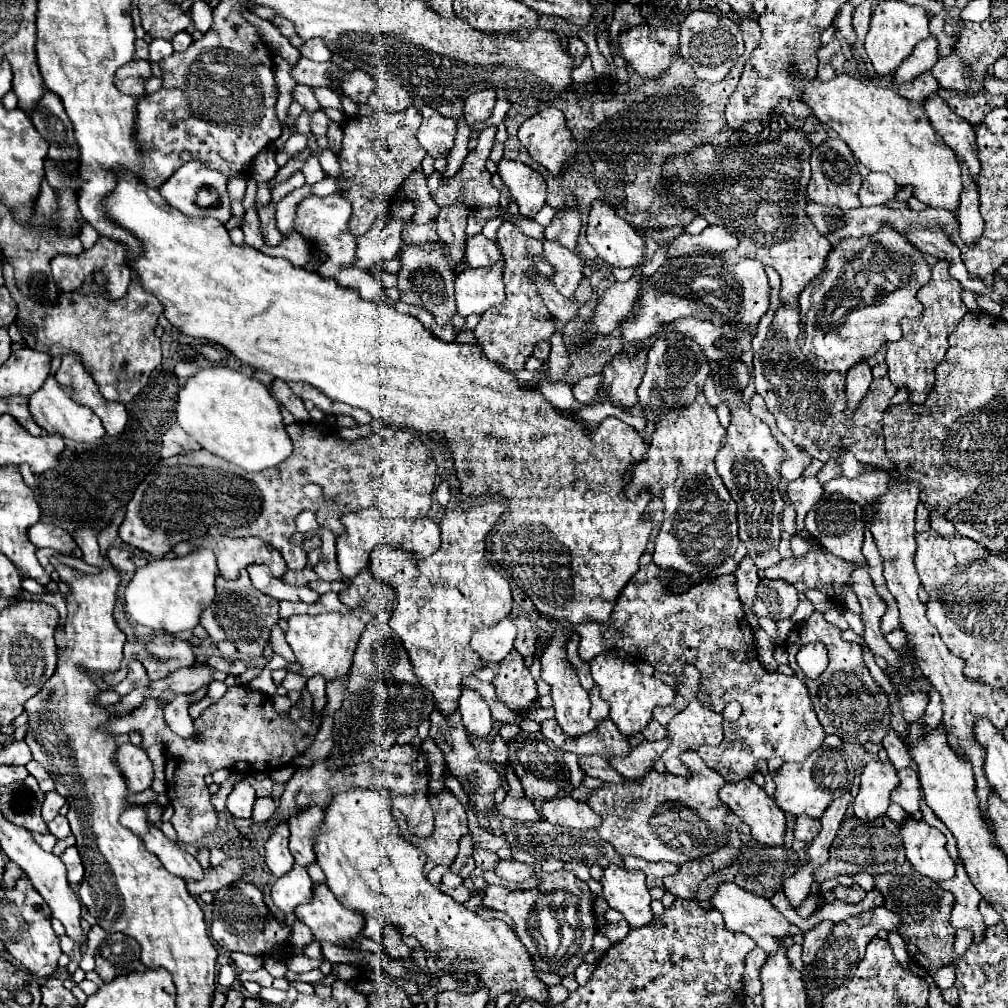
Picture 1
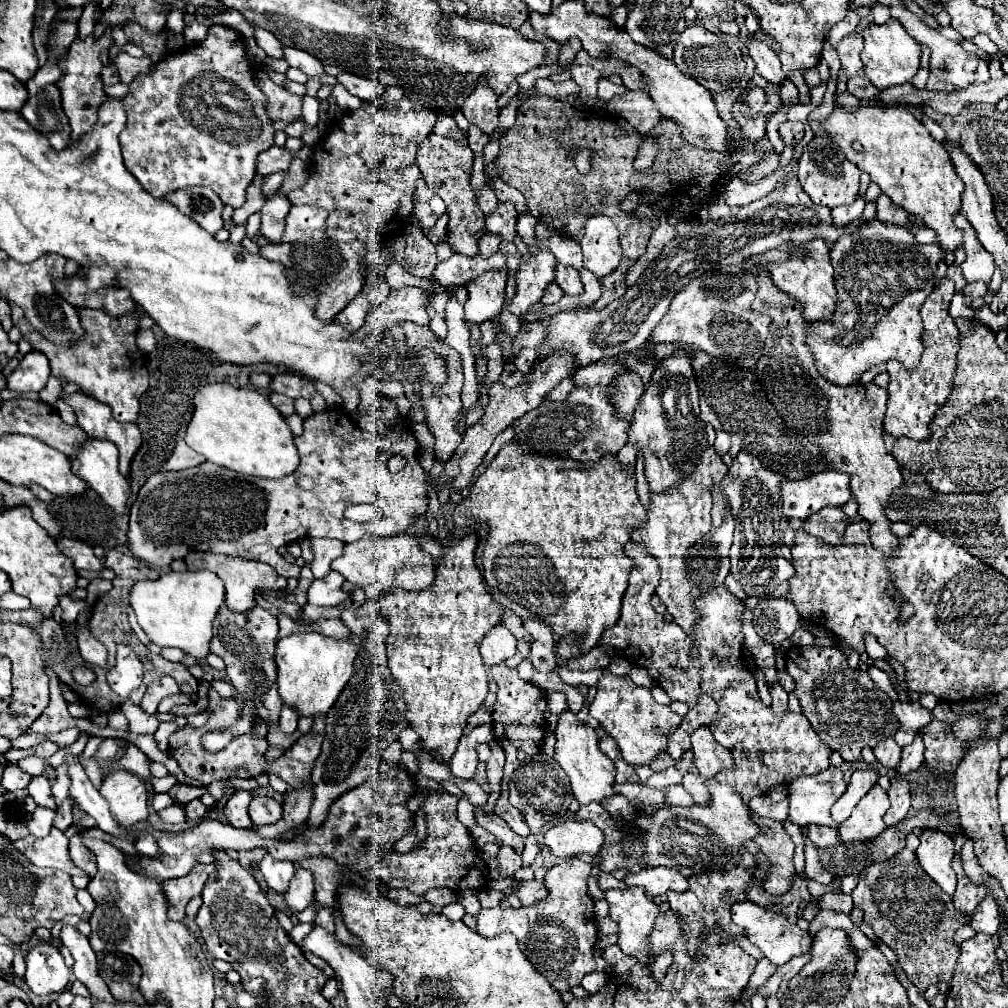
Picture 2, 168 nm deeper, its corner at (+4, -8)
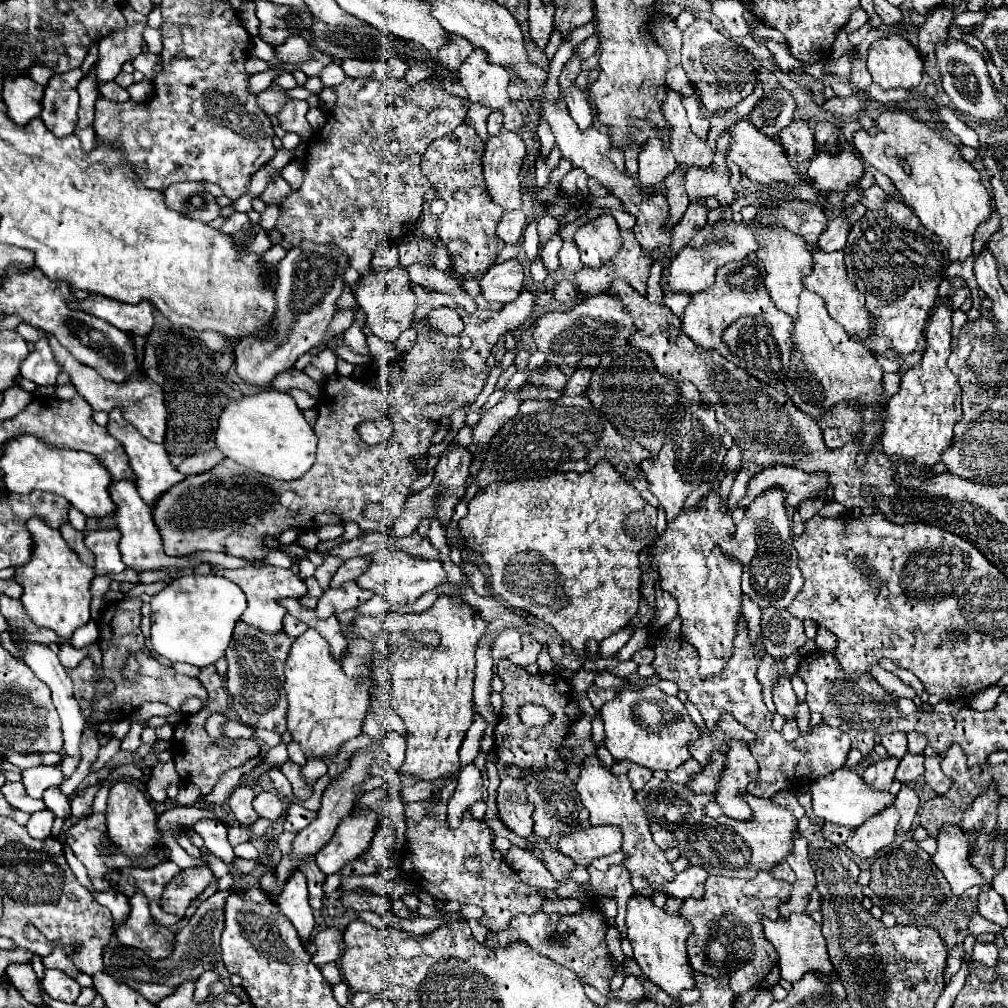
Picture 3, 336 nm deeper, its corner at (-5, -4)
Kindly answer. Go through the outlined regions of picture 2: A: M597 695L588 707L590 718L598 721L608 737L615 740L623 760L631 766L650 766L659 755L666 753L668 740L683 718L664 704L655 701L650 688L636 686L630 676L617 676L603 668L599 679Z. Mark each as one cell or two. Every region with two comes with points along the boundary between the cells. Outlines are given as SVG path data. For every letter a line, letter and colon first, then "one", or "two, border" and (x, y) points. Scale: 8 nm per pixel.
A: one

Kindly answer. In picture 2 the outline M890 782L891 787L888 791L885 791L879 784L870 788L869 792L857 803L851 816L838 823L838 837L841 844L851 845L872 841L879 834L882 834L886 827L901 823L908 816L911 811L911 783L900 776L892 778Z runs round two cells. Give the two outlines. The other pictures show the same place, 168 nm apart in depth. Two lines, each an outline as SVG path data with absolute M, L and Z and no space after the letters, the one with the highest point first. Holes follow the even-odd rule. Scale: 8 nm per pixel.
M900 776L892 778L890 782L891 787L887 791L890 807L884 817L886 827L901 823L911 811L911 783Z
M879 784L857 803L851 816L838 823L838 837L841 844L851 845L872 841L882 834L886 825L885 813L889 810L890 800L887 791Z

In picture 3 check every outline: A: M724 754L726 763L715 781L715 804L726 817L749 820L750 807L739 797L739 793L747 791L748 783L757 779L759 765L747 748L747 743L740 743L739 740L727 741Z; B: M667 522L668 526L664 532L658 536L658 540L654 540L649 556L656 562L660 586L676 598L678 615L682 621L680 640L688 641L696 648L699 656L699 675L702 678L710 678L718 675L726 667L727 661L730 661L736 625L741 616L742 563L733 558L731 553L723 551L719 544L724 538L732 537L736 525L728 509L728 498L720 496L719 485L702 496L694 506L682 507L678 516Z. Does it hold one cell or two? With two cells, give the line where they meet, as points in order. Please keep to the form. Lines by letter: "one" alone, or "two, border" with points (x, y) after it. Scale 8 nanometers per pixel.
A: one
B: one

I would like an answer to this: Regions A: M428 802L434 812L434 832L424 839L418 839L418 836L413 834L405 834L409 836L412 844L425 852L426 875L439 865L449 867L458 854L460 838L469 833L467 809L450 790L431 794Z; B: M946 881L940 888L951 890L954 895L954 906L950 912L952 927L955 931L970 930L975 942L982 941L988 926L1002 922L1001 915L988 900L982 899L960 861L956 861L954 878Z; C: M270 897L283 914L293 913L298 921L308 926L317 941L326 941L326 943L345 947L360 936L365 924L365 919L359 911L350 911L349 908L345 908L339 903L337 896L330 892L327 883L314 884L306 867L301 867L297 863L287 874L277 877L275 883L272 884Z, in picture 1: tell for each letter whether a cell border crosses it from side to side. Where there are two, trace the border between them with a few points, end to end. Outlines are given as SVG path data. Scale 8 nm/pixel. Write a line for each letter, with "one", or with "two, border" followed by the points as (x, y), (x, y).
A: one
B: two, border (982, 899), (977, 907), (983, 922), (987, 926)
C: two, border (314, 884), (311, 888), (311, 898), (307, 902), (300, 903), (292, 912)

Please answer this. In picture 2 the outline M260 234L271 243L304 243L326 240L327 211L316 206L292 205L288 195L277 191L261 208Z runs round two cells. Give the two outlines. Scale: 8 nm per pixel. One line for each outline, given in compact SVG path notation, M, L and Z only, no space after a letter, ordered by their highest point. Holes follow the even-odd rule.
M277 191L272 197L265 199L261 208L260 234L265 236L271 243L281 243L284 237L287 213L292 204L288 195Z
M292 205L287 213L281 243L304 243L326 240L327 211L316 206Z

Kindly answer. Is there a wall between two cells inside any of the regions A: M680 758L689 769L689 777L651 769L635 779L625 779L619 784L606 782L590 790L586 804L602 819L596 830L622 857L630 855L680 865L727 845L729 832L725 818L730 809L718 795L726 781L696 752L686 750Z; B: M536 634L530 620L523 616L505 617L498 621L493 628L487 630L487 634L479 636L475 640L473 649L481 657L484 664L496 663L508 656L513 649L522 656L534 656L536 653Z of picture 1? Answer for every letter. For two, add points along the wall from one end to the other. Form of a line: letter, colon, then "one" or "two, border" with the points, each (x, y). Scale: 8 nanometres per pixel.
A: one
B: two, border (512, 618), (511, 620), (515, 627), (514, 648)

